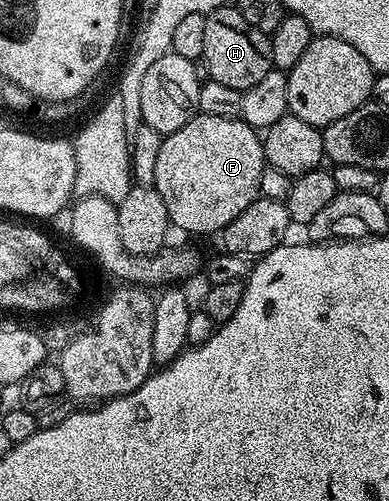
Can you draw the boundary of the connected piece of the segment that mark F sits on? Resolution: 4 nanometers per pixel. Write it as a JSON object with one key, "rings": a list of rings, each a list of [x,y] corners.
{"rings":[[[196,114],[175,133],[164,136],[152,186],[167,205],[169,222],[193,235],[220,233],[259,195],[259,177],[267,166],[263,139],[241,118]]]}

